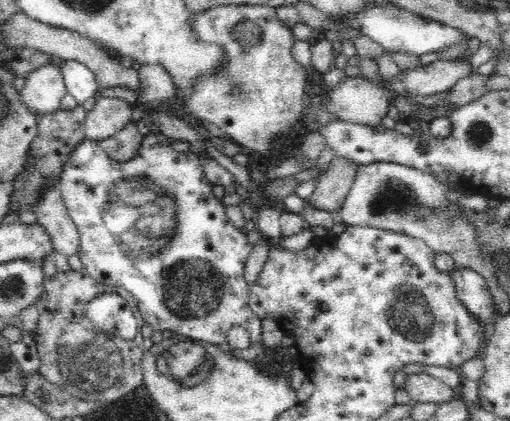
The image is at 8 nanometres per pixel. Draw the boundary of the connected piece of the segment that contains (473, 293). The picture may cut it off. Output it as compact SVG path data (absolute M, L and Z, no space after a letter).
M463 267L453 268L449 272L460 301L474 315L474 318L485 327L493 312L493 299L486 279L476 271Z

